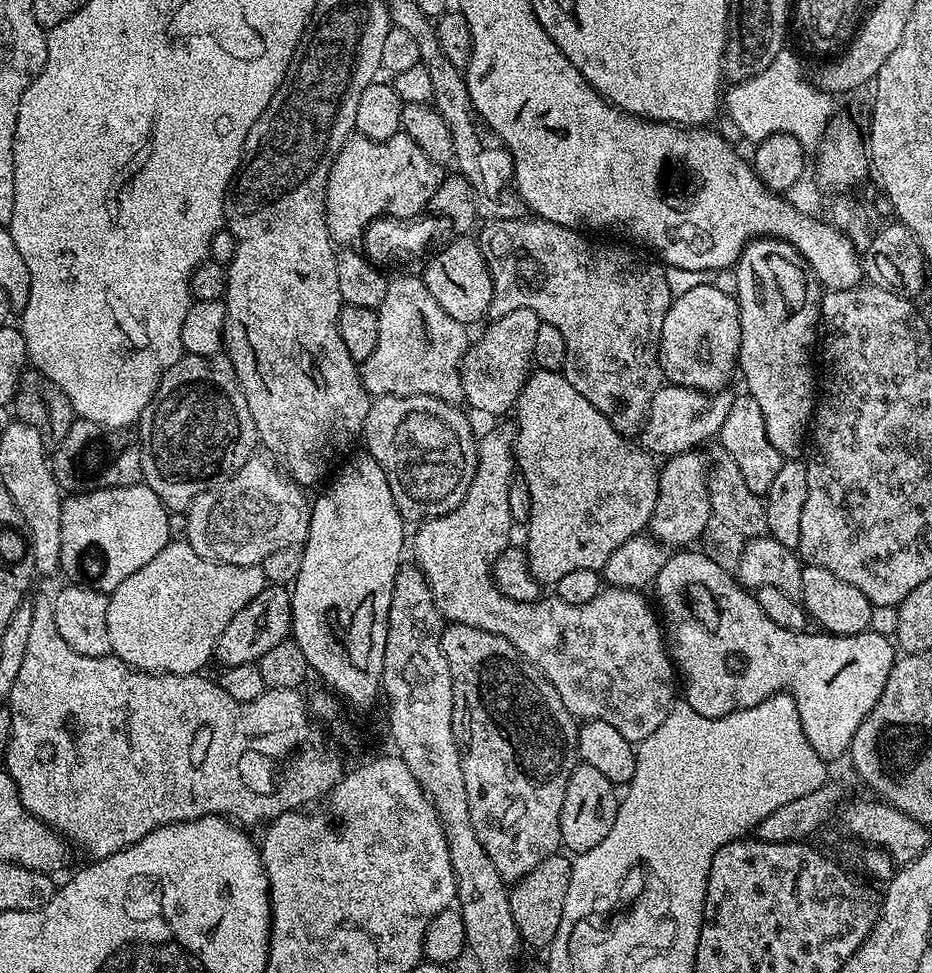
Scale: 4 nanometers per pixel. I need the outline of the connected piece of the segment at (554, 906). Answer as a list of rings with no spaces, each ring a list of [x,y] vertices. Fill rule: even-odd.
[[[557,854],[538,862],[530,874],[511,885],[508,897],[514,922],[520,931],[521,941],[532,948],[547,950],[554,942],[554,936],[561,925],[563,910],[566,905],[567,891],[570,887],[570,876],[573,861],[567,855]]]

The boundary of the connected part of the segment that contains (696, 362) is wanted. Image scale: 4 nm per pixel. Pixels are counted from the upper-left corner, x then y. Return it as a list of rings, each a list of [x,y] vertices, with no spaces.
[[[715,283],[694,286],[686,294],[675,297],[662,322],[660,335],[660,371],[669,384],[714,393],[727,389],[728,379],[737,371],[740,354],[740,305],[731,291],[723,292]]]

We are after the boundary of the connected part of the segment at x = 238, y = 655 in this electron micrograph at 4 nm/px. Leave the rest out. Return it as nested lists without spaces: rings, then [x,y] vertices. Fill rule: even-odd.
[[[267,585],[259,592],[257,598],[252,599],[242,610],[238,610],[238,613],[234,614],[234,618],[230,620],[229,625],[226,626],[216,643],[215,661],[219,661],[221,663],[220,666],[224,668],[257,663],[262,654],[266,654],[267,650],[276,646],[278,642],[287,639],[291,635],[291,629],[292,597],[289,589],[283,585]]]

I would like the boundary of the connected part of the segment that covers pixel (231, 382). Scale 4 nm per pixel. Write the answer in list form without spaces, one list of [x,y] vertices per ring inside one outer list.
[[[181,355],[170,370],[160,379],[154,398],[140,415],[138,443],[140,445],[140,475],[143,483],[148,485],[154,494],[168,509],[169,513],[187,513],[188,508],[206,490],[225,484],[246,462],[253,459],[255,448],[258,448],[258,437],[254,418],[250,414],[250,406],[246,406],[244,392],[240,389],[240,381],[231,367],[223,363],[215,364],[215,359],[207,356]]]

